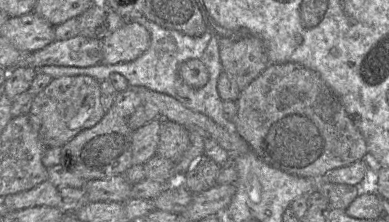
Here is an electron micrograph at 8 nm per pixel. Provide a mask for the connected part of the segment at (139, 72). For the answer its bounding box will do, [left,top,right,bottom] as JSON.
[34,16,236,133]

